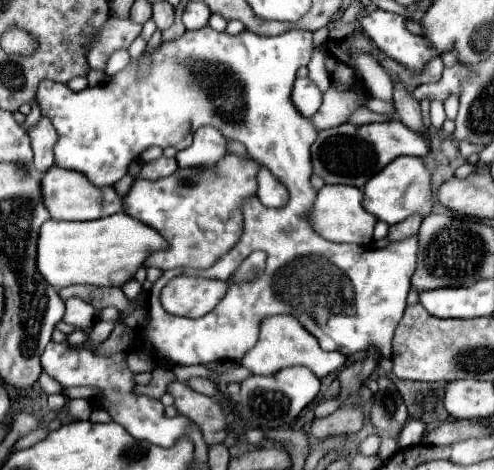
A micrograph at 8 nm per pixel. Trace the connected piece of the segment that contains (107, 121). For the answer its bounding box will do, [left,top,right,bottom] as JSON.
[35,26,417,366]

